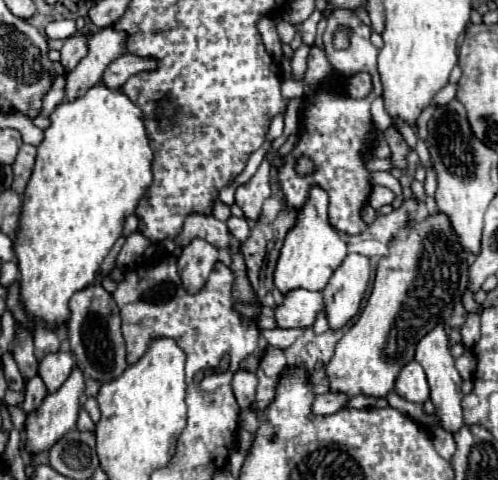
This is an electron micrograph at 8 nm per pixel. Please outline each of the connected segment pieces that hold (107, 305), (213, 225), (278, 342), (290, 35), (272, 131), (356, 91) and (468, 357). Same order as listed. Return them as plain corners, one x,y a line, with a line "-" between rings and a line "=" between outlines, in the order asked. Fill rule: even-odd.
88,285
72,295
70,319
66,327
68,327
70,351
76,357
78,367
88,377
100,383
106,383
124,373
128,363
126,363
126,349
120,333
120,311
118,311
118,305
114,305
112,295
104,287
=
190,213
184,221
182,231
176,235
174,243
178,247
186,247
194,237
206,239
208,243
212,243
218,249
226,249
232,239
224,221
218,221
216,217
204,215
204,213
=
262,329
262,339
266,345
272,345
276,349
286,349
294,343
294,339
302,333
302,329
=
282,21
278,25
278,35
280,35
282,43
290,43
294,39
294,35
296,35
296,27
292,23
288,23
288,21
=
278,114
276,117
274,117
265,139
268,141
273,141
283,134
283,130
284,114
=
356,73
352,79
350,79
350,85
348,85
348,95
352,99
364,99
368,97
368,93
372,91
372,77
368,73
=
466,351
464,355
458,357
458,373
462,379
472,379
472,373
474,373
474,365
476,365
476,359
472,355
472,351

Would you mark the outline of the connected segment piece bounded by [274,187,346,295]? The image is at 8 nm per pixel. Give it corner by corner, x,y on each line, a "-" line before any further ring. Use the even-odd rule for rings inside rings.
310,189
310,201
298,211
298,225
286,235
280,259
274,271
274,285
282,295
294,289
322,291
332,273
346,257
346,243
340,241
334,227
328,223
328,195
324,189

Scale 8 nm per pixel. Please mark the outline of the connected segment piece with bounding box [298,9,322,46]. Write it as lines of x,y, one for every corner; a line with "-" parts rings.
316,9
312,15
298,27
298,32
301,34
304,44
312,46
315,43
317,24
321,18
322,12

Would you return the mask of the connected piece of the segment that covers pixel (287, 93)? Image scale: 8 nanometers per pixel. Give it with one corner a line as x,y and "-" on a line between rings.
286,79
282,81
282,96
285,99
302,97
304,94
304,83
302,80

